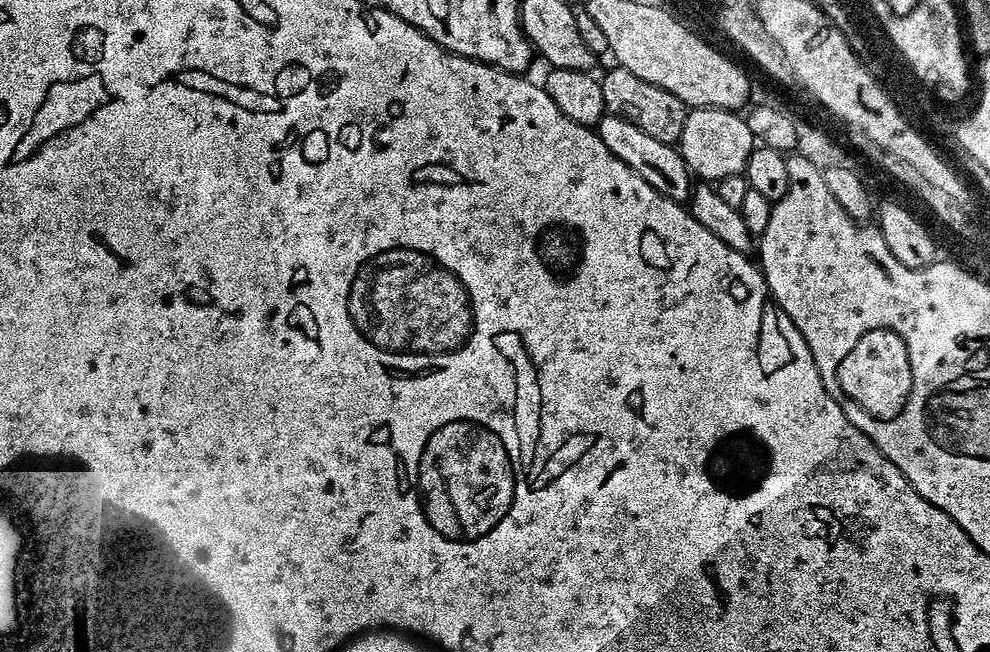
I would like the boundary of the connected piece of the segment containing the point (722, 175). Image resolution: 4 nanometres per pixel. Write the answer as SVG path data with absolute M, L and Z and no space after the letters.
M726 108L691 109L678 142L680 157L684 159L689 173L704 182L719 182L741 175L753 147L754 137L745 117L739 111Z

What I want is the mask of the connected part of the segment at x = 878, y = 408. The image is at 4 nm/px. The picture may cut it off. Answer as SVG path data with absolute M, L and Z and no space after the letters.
M888 326L866 330L846 358L836 362L832 374L842 400L860 408L864 418L872 418L880 424L888 424L902 412L908 386L912 386L912 362L906 360L906 350L902 348L900 340L888 332Z

